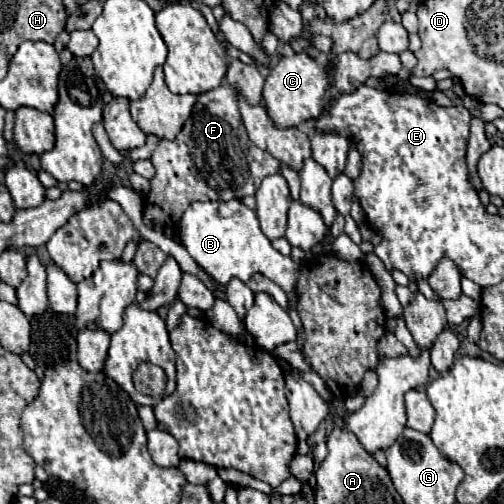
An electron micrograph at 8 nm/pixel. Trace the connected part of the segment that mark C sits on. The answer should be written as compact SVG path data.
M307 53L281 57L279 63L271 67L271 73L265 79L263 105L267 107L267 113L273 123L277 123L277 127L299 127L301 123L311 121L323 113L327 83L327 71L321 69Z

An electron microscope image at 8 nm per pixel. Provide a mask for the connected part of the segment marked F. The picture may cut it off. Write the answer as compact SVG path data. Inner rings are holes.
M229 85L199 95L181 133L175 141L161 139L151 163L157 173L151 179L149 193L143 197L143 223L151 229L163 225L173 235L179 233L181 215L193 201L229 201L255 195L263 177L281 169L275 157L249 141L239 115L235 89Z

